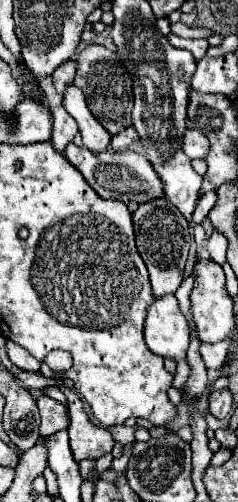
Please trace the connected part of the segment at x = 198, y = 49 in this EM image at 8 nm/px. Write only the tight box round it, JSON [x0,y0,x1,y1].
[167,33,209,61]

